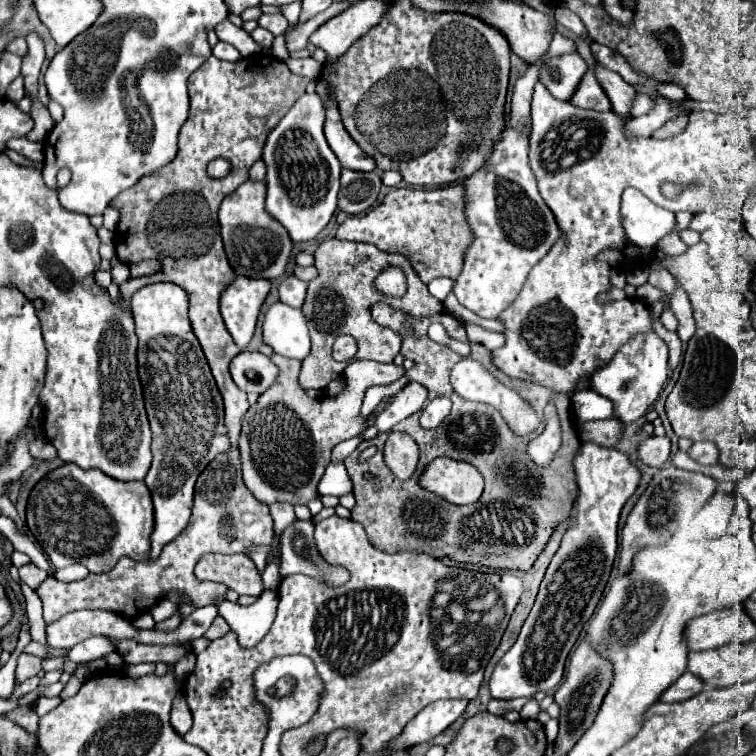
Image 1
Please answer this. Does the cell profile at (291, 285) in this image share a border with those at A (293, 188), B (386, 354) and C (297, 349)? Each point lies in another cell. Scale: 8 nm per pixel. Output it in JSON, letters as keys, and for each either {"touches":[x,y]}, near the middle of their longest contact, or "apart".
{"A":"apart","B":{"touches":[305,295]},"C":{"touches":[289,305]}}

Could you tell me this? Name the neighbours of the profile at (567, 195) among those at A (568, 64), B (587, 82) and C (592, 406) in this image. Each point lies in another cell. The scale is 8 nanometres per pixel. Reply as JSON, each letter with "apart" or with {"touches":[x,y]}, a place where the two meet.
{"A":{"touches":[551,93]},"B":{"touches":[588,109]},"C":{"touches":[581,391]}}

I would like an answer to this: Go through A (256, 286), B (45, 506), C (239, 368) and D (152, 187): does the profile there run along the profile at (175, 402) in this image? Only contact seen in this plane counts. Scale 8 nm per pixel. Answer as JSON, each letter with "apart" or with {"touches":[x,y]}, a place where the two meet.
{"A":"apart","B":{"touches":[153,517]},"C":"apart","D":{"touches":[197,340]}}

